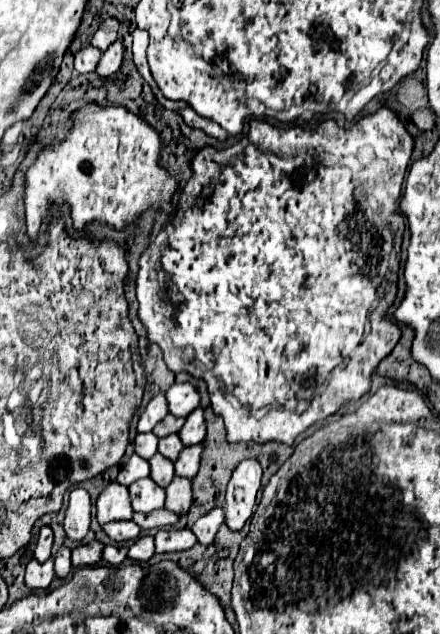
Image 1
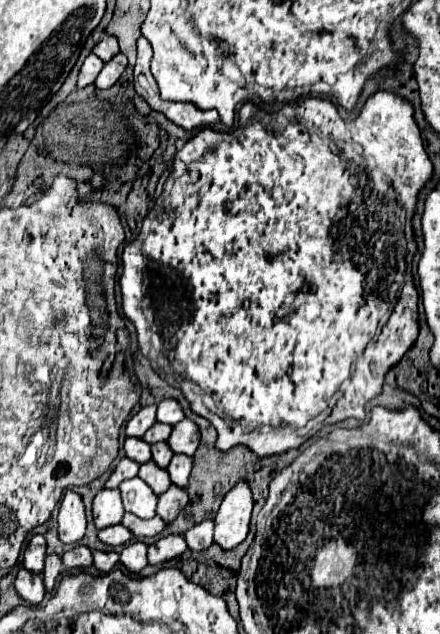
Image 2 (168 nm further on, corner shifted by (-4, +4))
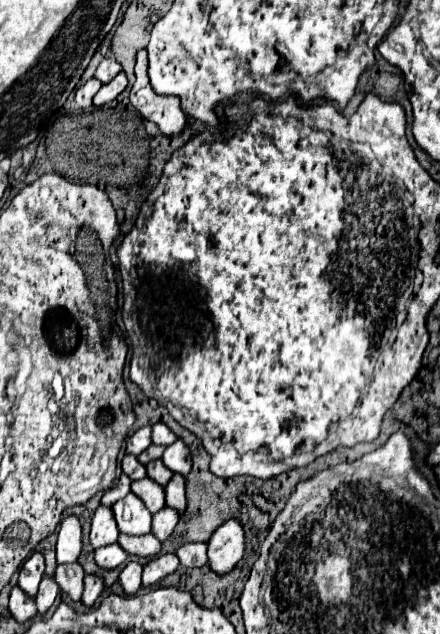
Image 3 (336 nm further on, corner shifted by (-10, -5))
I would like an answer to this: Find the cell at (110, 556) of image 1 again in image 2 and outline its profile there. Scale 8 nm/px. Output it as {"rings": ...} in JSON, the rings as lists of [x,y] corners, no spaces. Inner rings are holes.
{"rings":[[[92,551],[92,557],[94,557],[94,567],[96,567],[100,573],[108,573],[108,571],[114,569],[116,563],[118,563],[118,553]]]}

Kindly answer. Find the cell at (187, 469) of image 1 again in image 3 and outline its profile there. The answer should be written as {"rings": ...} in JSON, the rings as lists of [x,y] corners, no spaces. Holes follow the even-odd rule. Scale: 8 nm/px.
{"rings":[[[174,474],[170,478],[170,484],[166,486],[166,506],[176,508],[180,514],[186,510],[186,494],[184,494],[184,476],[182,474]]]}

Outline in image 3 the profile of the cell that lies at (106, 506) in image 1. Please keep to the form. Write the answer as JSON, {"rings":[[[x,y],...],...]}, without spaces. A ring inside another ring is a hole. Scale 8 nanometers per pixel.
{"rings":[[[98,506],[94,518],[92,518],[92,530],[90,530],[90,542],[94,548],[108,546],[118,540],[118,526],[114,520],[114,512],[108,506]]]}

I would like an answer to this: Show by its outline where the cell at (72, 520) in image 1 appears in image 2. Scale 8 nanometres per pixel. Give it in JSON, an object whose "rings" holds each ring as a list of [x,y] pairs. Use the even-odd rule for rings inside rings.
{"rings":[[[66,491],[58,511],[58,537],[62,543],[78,543],[86,531],[84,503],[78,493]]]}

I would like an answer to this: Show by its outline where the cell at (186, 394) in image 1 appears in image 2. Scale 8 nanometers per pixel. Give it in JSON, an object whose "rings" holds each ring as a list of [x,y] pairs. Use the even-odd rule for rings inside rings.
{"rings":[[[164,399],[164,401],[158,405],[158,411],[156,411],[156,421],[158,421],[158,423],[176,425],[176,423],[182,421],[182,419],[184,419],[184,413],[182,413],[178,401],[174,401],[174,399]]]}

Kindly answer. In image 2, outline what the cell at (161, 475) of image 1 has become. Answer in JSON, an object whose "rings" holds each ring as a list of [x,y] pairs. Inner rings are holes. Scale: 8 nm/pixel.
{"rings":[[[152,461],[140,465],[138,477],[140,477],[156,495],[162,495],[162,493],[168,491],[168,487],[172,485],[172,481],[170,481],[166,469],[158,469],[156,463],[152,463]]]}

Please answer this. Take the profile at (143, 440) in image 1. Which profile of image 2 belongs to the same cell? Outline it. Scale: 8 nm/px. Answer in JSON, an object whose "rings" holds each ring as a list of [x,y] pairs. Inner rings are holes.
{"rings":[[[128,437],[128,439],[124,441],[124,453],[126,453],[126,457],[134,459],[134,461],[140,463],[140,465],[152,459],[150,445],[148,445],[146,441],[142,441],[142,439],[136,439],[136,437]]]}

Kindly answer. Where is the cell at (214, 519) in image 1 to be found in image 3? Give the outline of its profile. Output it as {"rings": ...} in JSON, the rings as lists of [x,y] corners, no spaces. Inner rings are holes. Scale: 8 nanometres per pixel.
{"rings":[[[192,542],[184,544],[176,550],[176,556],[180,558],[180,566],[184,568],[194,568],[194,566],[204,566],[208,564],[208,544],[206,542]]]}

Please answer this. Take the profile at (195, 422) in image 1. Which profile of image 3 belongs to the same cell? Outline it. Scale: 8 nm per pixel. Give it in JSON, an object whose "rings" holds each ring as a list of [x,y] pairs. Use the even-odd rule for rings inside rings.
{"rings":[[[176,440],[174,444],[170,444],[162,456],[162,462],[176,474],[188,474],[192,468],[192,456],[190,456],[190,448],[186,446],[184,440]]]}

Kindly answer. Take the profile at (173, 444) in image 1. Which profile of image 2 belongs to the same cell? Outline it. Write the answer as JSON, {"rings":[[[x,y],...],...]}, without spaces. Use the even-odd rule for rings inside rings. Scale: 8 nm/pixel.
{"rings":[[[154,443],[152,445],[152,459],[154,459],[154,463],[158,465],[158,467],[162,467],[162,469],[166,469],[168,467],[168,463],[170,463],[170,459],[172,459],[172,451],[170,451],[170,447],[166,445],[166,443]]]}

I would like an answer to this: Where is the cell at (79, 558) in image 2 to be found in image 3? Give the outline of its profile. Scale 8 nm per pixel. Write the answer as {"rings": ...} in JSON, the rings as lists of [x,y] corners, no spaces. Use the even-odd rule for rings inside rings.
{"rings":[[[74,562],[74,564],[60,564],[56,568],[56,574],[54,574],[60,590],[66,592],[72,600],[80,600],[80,596],[84,592],[84,588],[82,588],[84,576],[86,576],[84,568],[78,562]]]}

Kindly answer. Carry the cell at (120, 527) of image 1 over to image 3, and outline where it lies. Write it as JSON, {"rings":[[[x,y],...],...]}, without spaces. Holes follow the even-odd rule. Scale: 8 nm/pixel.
{"rings":[[[116,542],[116,544],[108,544],[108,546],[104,546],[104,548],[98,548],[98,550],[94,552],[94,558],[96,558],[96,562],[98,562],[100,566],[104,566],[104,568],[116,568],[116,566],[120,566],[120,564],[124,564],[124,562],[128,560],[128,554],[126,554],[124,548],[120,548],[120,544]]]}

